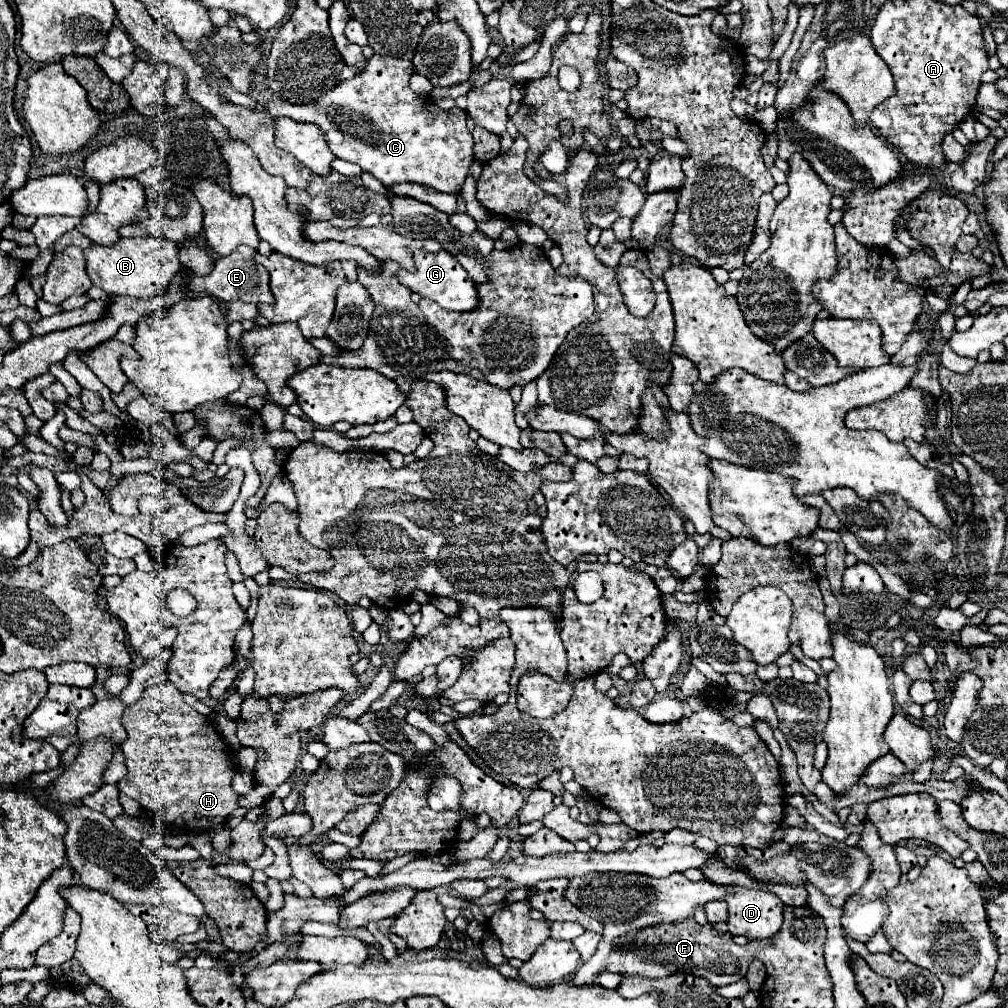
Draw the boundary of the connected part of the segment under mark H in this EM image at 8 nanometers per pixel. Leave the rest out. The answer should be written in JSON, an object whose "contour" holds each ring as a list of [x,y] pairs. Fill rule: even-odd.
{"contour":[[[171,681],[147,687],[141,701],[125,709],[123,727],[127,731],[127,741],[121,745],[121,749],[125,753],[127,775],[117,783],[121,793],[135,799],[141,807],[167,817],[167,821],[175,827],[209,831],[213,829],[213,825],[227,823],[229,813],[239,807],[239,795],[231,789],[231,777],[235,773],[233,757],[221,735],[207,721],[207,717],[199,715],[191,705],[187,705],[183,701],[183,695],[179,693],[179,689],[175,689]]]}

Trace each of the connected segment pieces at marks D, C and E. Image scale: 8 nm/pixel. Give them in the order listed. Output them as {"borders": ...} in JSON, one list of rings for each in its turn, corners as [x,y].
{"borders":[[[[733,885],[725,895],[729,909],[727,925],[731,935],[743,935],[751,941],[773,937],[783,923],[783,903],[775,893],[745,889]]],[[[375,53],[369,59],[367,69],[363,73],[321,93],[319,99],[305,103],[305,105],[293,105],[283,99],[271,99],[265,105],[265,109],[275,119],[289,117],[299,123],[319,125],[323,131],[323,137],[325,137],[329,149],[335,153],[335,157],[359,165],[363,171],[369,171],[371,175],[375,175],[383,185],[413,181],[419,185],[439,189],[443,193],[459,193],[463,187],[465,175],[469,171],[469,165],[473,163],[473,137],[471,137],[469,129],[465,127],[467,113],[463,109],[443,111],[435,105],[435,101],[431,97],[413,93],[409,87],[411,75],[413,75],[411,61]]],[[[239,247],[227,257],[215,261],[215,269],[207,277],[193,277],[189,289],[193,293],[209,293],[221,301],[245,301],[245,303],[273,303],[275,297],[269,289],[269,273],[263,265],[253,261],[255,249]]]]}

